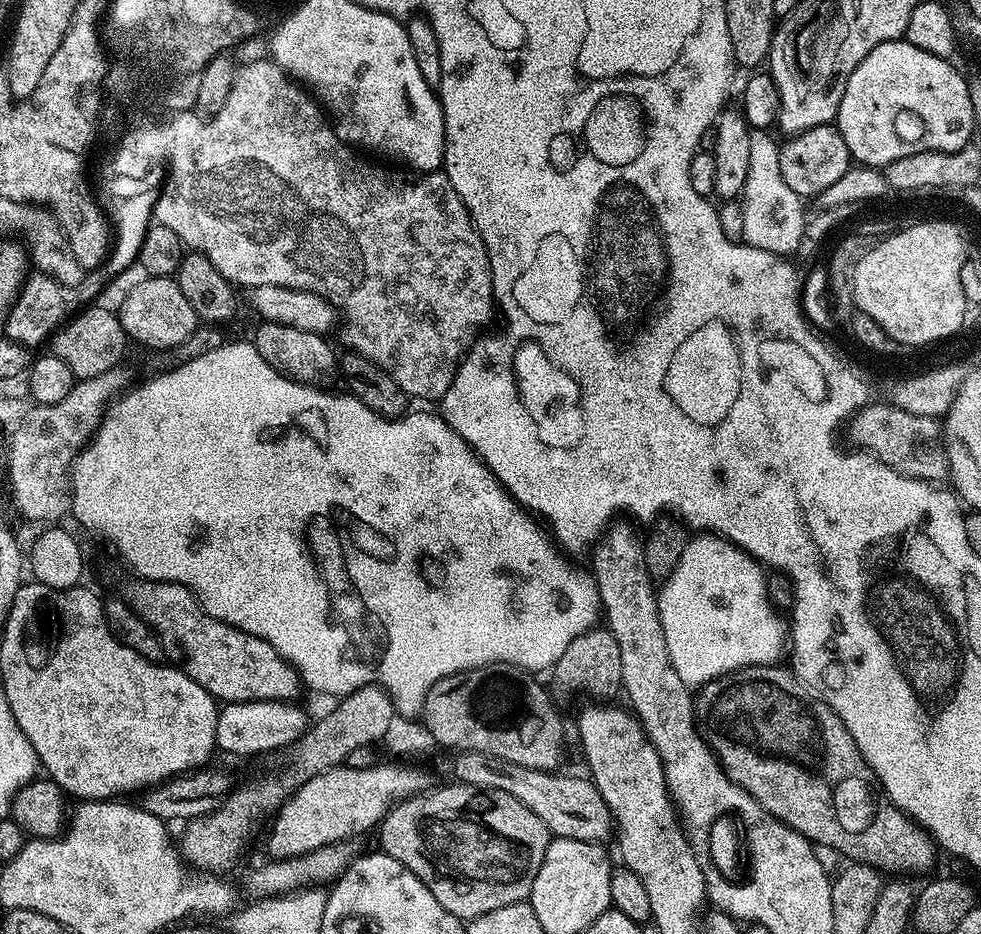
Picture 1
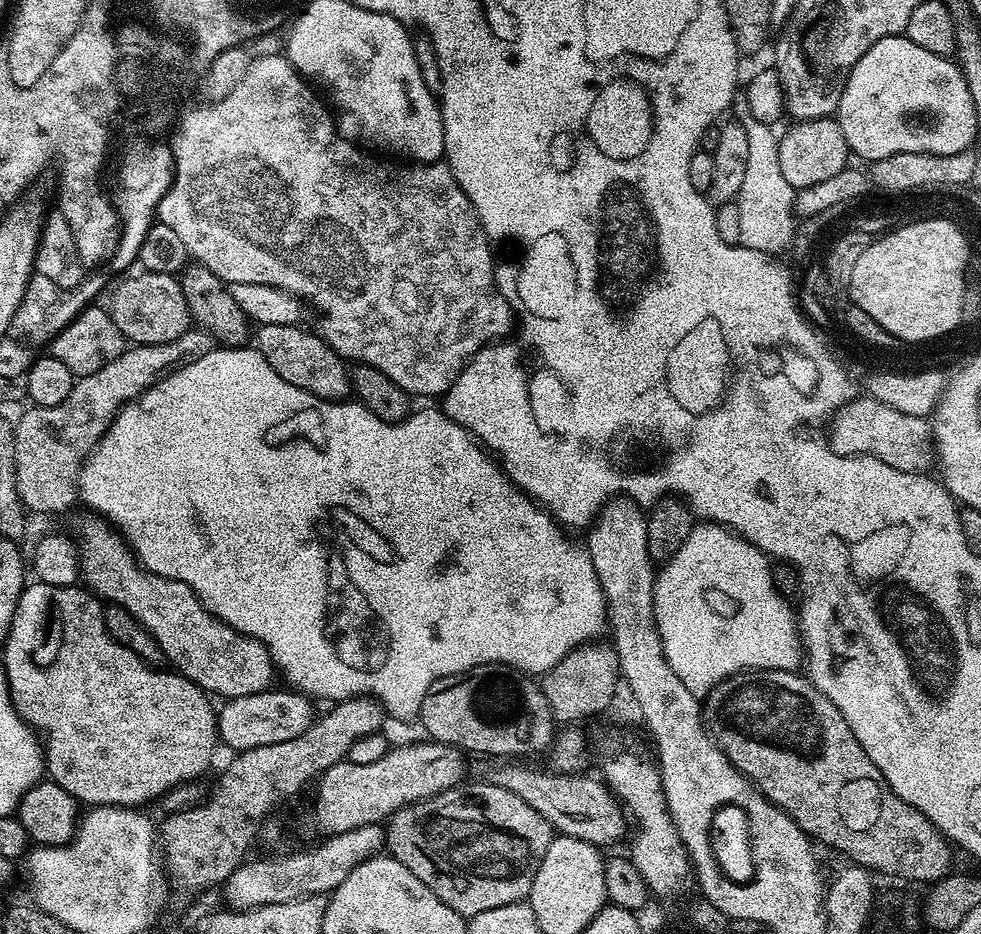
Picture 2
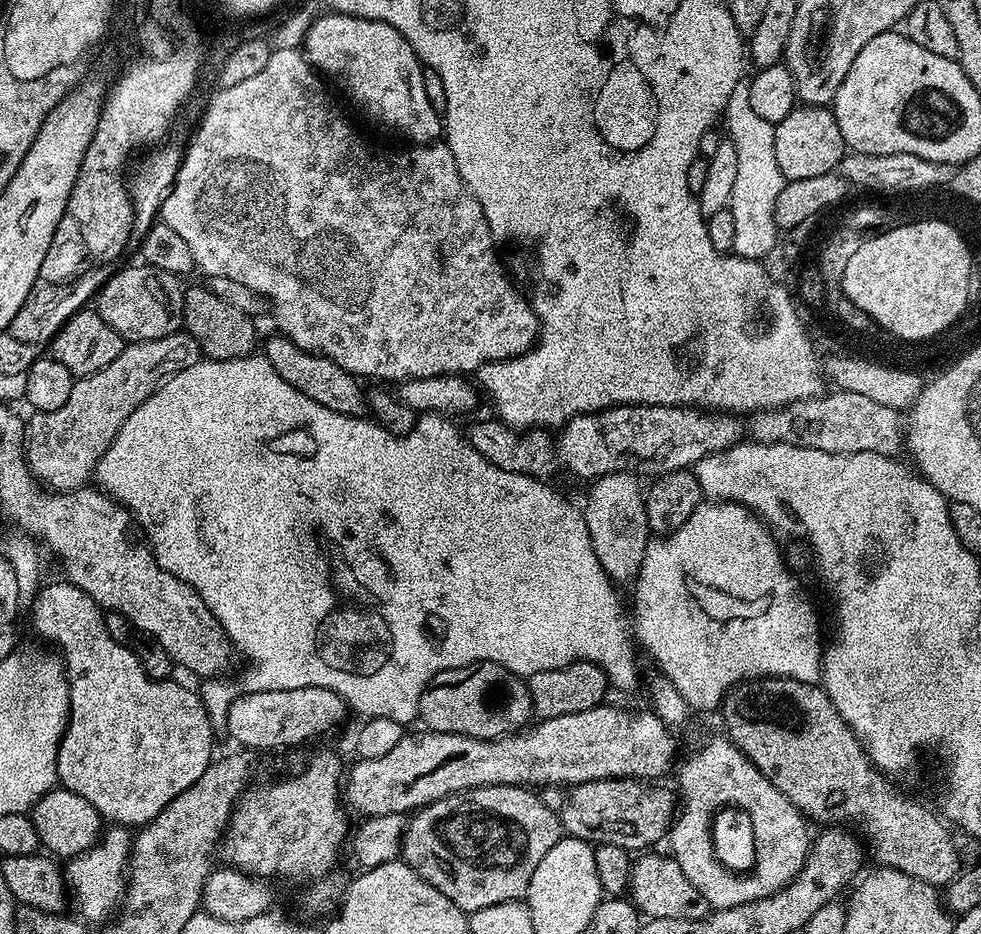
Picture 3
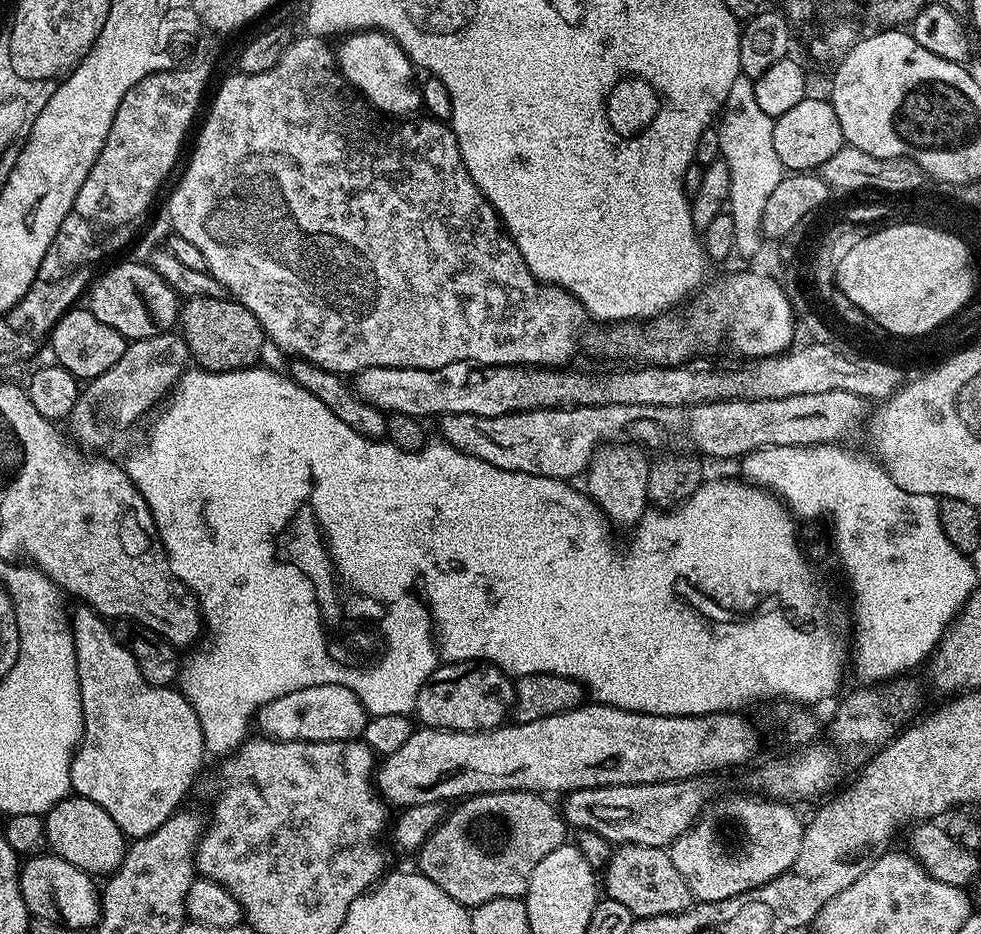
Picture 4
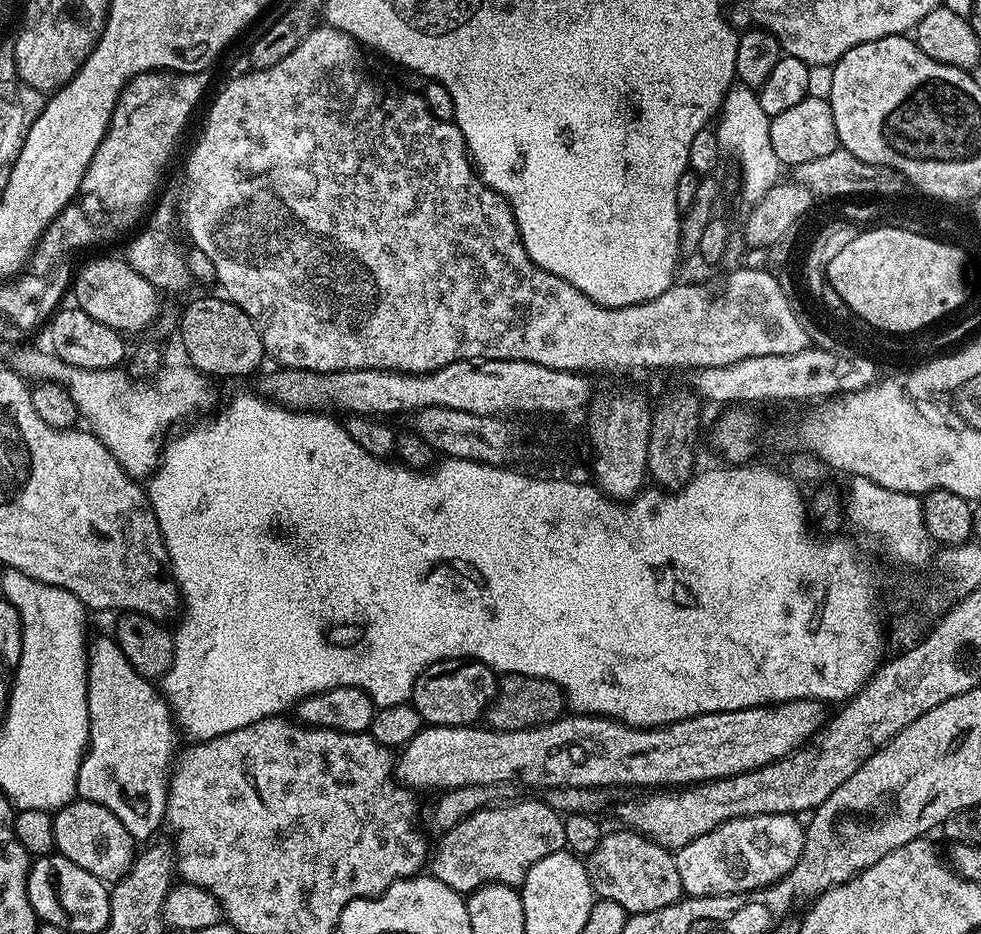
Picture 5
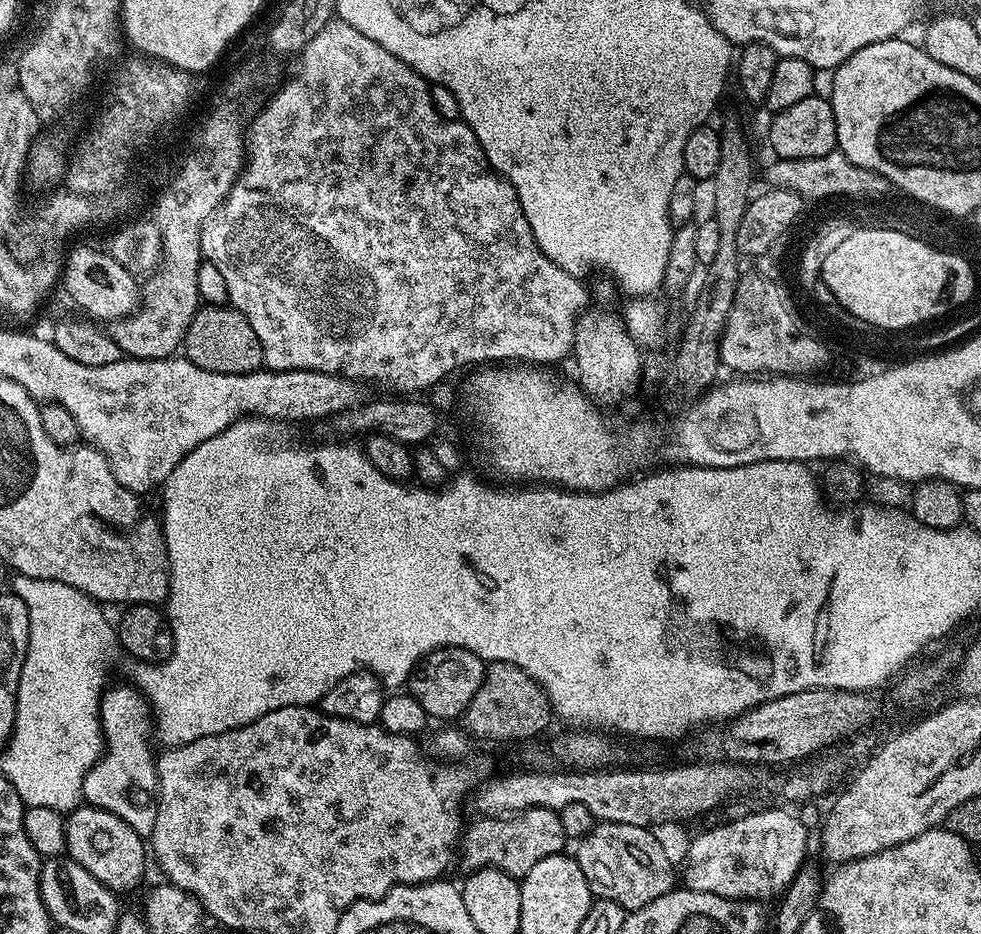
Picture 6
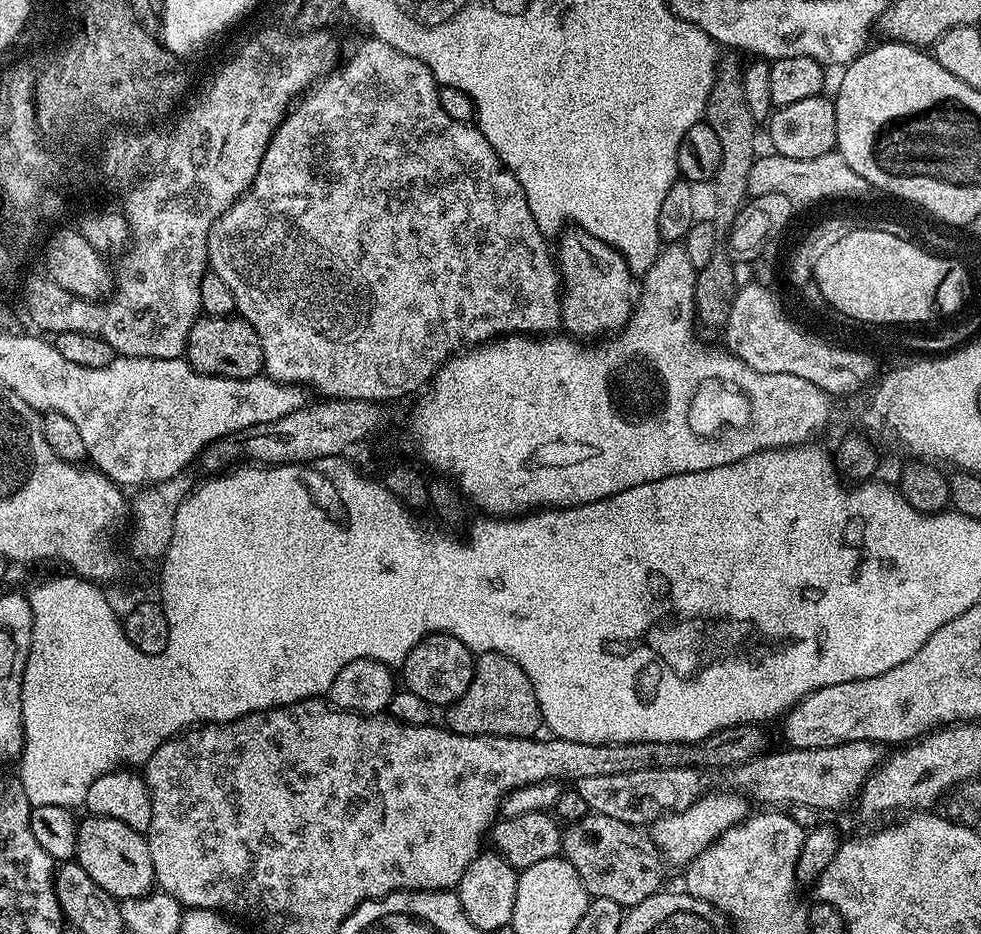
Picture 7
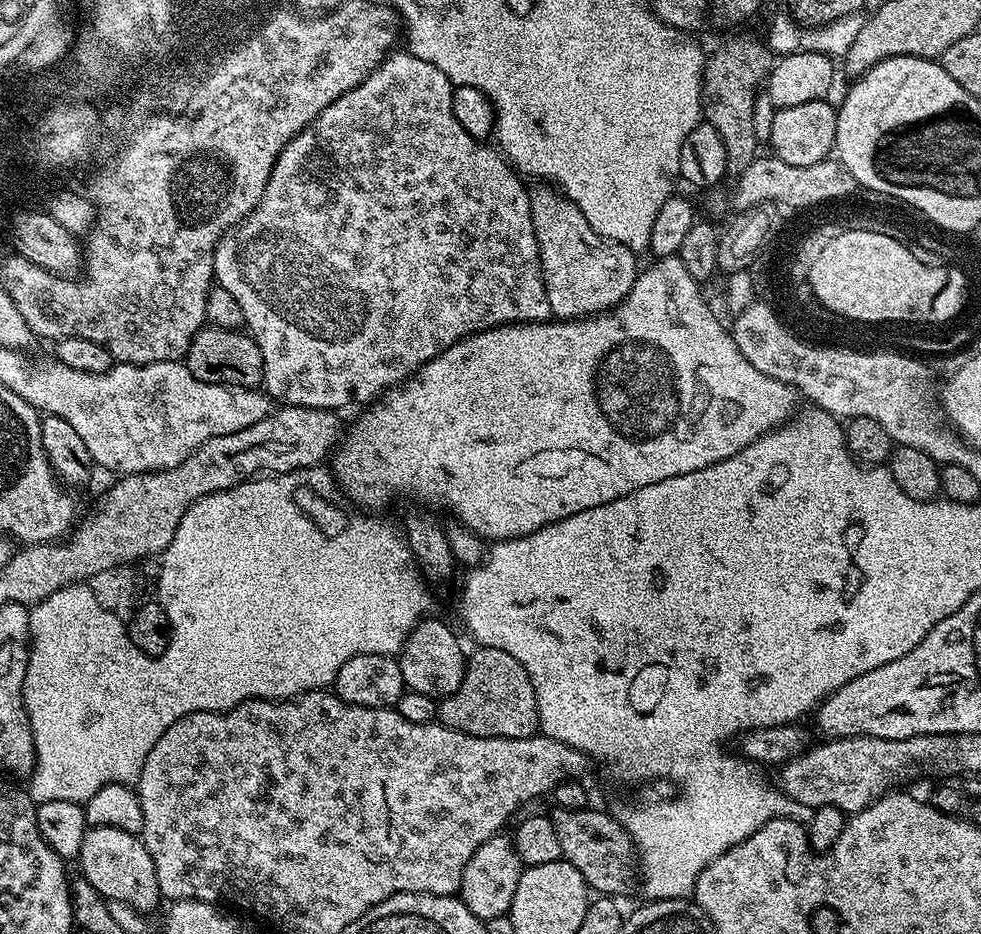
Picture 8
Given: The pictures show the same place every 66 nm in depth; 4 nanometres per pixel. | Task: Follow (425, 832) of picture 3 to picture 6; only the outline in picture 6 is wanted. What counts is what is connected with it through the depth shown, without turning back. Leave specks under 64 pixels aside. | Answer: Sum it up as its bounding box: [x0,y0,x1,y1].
[458,808,566,878]

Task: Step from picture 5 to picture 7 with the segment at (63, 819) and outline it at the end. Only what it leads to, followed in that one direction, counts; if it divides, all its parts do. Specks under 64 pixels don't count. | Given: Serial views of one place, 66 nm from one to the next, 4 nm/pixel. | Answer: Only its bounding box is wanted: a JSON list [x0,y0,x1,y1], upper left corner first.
[75,814,156,901]

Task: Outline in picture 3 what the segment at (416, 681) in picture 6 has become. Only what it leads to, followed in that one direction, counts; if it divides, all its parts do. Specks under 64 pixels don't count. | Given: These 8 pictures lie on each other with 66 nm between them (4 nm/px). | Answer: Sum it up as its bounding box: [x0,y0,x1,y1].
[418,660,533,740]

